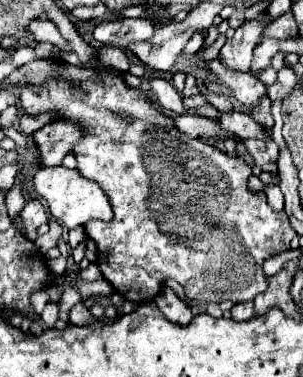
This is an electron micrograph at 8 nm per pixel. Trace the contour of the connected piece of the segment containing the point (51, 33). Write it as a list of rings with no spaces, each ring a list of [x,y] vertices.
[[[33,20],[33,22],[27,26],[27,32],[29,32],[35,40],[39,40],[39,42],[51,42],[51,44],[55,44],[55,46],[61,48],[61,50],[71,50],[71,44],[59,34],[57,26],[55,26],[53,22],[49,22],[49,20],[45,20],[45,22]]]

